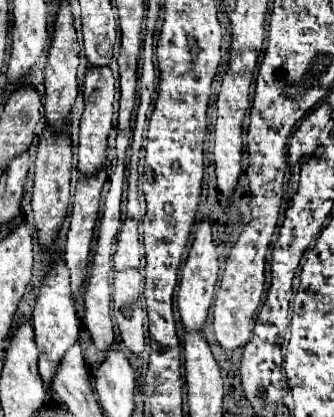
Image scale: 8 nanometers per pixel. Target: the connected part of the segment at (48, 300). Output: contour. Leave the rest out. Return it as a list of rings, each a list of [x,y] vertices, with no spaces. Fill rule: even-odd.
[[[59,259],[57,265],[49,269],[49,273],[47,273],[43,285],[41,285],[37,305],[33,309],[35,343],[37,343],[37,349],[39,349],[39,375],[41,375],[47,389],[51,389],[51,381],[53,381],[51,375],[55,375],[55,371],[59,367],[59,361],[75,345],[75,341],[79,337],[79,327],[81,327],[81,323],[79,323],[77,311],[73,307],[67,267],[65,267],[63,259]]]

